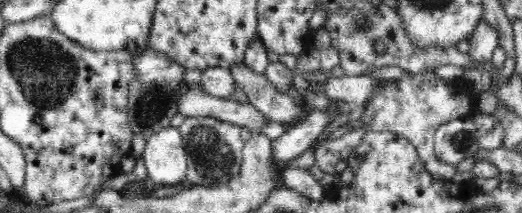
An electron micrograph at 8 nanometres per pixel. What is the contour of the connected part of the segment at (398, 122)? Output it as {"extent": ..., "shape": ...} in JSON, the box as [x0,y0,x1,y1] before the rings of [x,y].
{"extent":[315,71,470,180],"shape":[[[433,71],[418,74],[405,75],[384,83],[384,87],[378,87],[368,103],[364,103],[364,113],[358,124],[352,131],[345,133],[340,139],[327,140],[315,151],[315,163],[323,172],[335,174],[334,167],[339,161],[344,161],[360,146],[360,141],[368,132],[389,131],[397,133],[408,139],[420,156],[420,161],[436,179],[451,180],[458,171],[456,166],[448,166],[440,161],[435,154],[435,136],[439,125],[448,121],[462,118],[462,115],[470,113],[464,111],[464,105],[456,101],[456,89],[450,87],[450,83],[440,79]]]}

